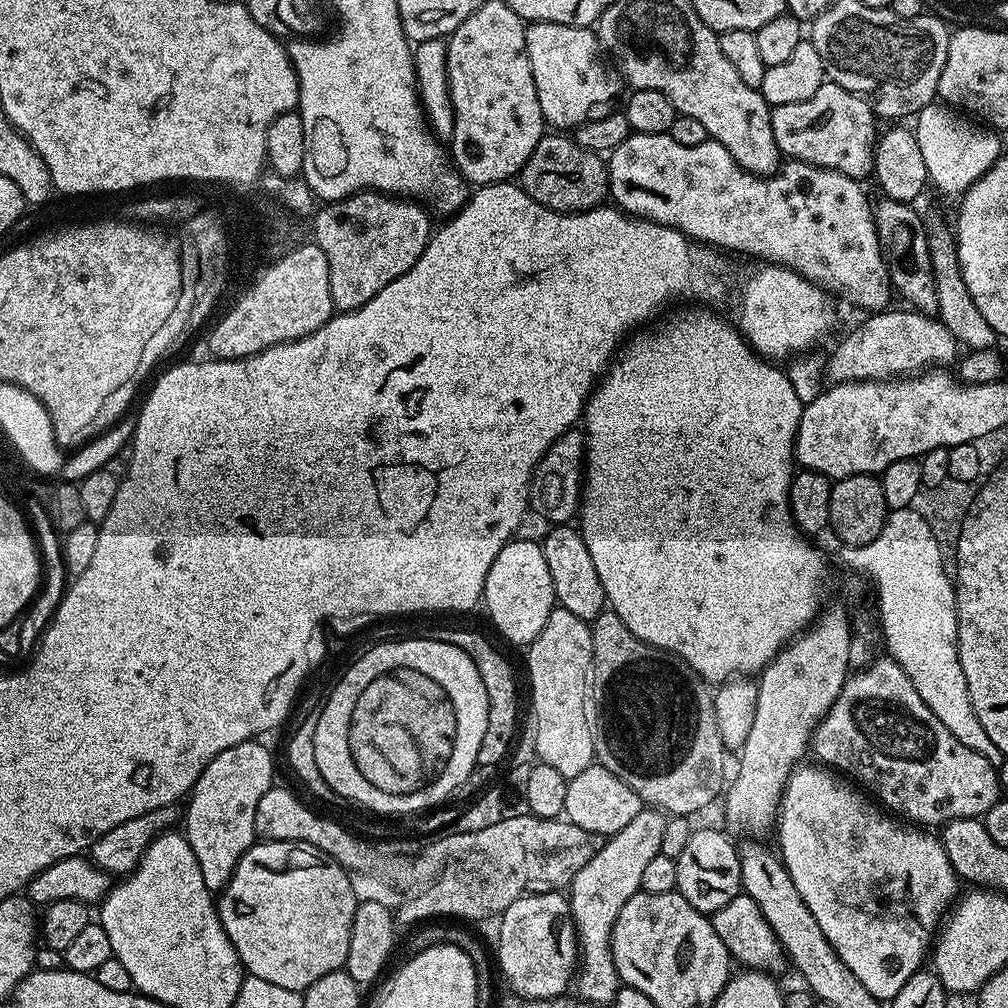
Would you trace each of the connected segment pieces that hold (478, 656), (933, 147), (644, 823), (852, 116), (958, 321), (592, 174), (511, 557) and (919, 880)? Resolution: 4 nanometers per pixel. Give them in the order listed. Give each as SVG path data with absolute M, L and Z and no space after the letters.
M436 628L430 632L431 639L441 640L447 644L458 646L478 666L478 674L482 678L482 686L486 686L486 702L488 703L488 721L486 734L482 734L482 746L478 746L477 765L500 766L512 748L512 739L516 736L516 719L520 716L520 700L516 697L516 676L512 673L512 664L487 640L468 628Z
M943 102L930 103L917 112L914 131L918 138L918 150L922 150L922 158L926 158L931 187L953 198L978 182L978 178L982 178L982 174L986 174L986 170L990 170L990 166L994 166L996 159L1002 155L1000 140L996 137L999 135L991 127L953 110Z
M641 807L634 818L622 830L618 830L613 836L607 837L605 845L594 858L578 870L570 885L568 905L572 907L572 921L576 924L576 938L578 941L578 971L574 977L574 992L581 1000L587 1000L589 1005L604 1004L611 1005L616 999L616 991L622 987L620 975L616 973L614 958L612 957L612 927L626 902L635 892L640 891L642 873L644 867L650 863L650 858L660 855L662 846L662 830L666 830L666 822L669 817L658 808Z
M831 82L818 86L818 91L806 102L786 102L786 106L773 107L770 118L774 142L785 157L829 168L861 182L874 172L876 123L878 117L865 97Z
M928 204L922 208L924 217L924 229L928 235L928 249L930 250L930 262L934 270L934 282L938 294L938 318L950 330L950 334L956 339L957 345L965 349L977 352L987 348L996 348L998 337L996 331L982 318L978 306L974 306L974 298L966 290L966 282L962 282L962 274L957 266L958 254L956 253L956 237L953 229L944 221L940 214L940 208L936 204Z
M545 134L538 146L534 146L534 154L526 158L518 183L526 195L534 198L534 202L555 212L585 212L599 208L610 196L605 157L584 149L568 134Z
M513 538L502 550L498 550L498 558L490 566L490 574L486 574L486 586L482 597L483 607L488 607L488 616L492 624L512 644L527 646L533 644L542 634L542 626L546 626L546 618L550 618L552 609L557 607L554 594L554 578L550 578L550 566L546 566L546 554L539 543L532 540Z
M824 766L804 767L797 767L788 777L784 797L780 799L778 855L838 958L846 962L854 978L876 1000L891 1002L909 978L921 971L920 963L923 960L925 963L934 937L961 891L961 881L954 866L950 866L950 858L946 858L944 841L939 835L931 836L928 833L931 831L923 827L893 818L835 771Z

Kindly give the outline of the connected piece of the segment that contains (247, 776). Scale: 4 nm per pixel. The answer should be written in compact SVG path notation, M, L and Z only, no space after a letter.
M253 738L230 750L222 750L202 770L186 797L188 809L182 812L182 835L190 842L194 858L202 869L202 882L213 894L219 893L230 882L242 854L257 843L254 814L258 802L274 786L272 780L272 752L266 745Z

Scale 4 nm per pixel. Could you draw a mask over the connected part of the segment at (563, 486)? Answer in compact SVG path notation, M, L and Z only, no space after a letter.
M583 431L564 432L546 450L532 475L530 508L552 526L568 526L577 519L582 503L584 466L586 463L586 436Z

